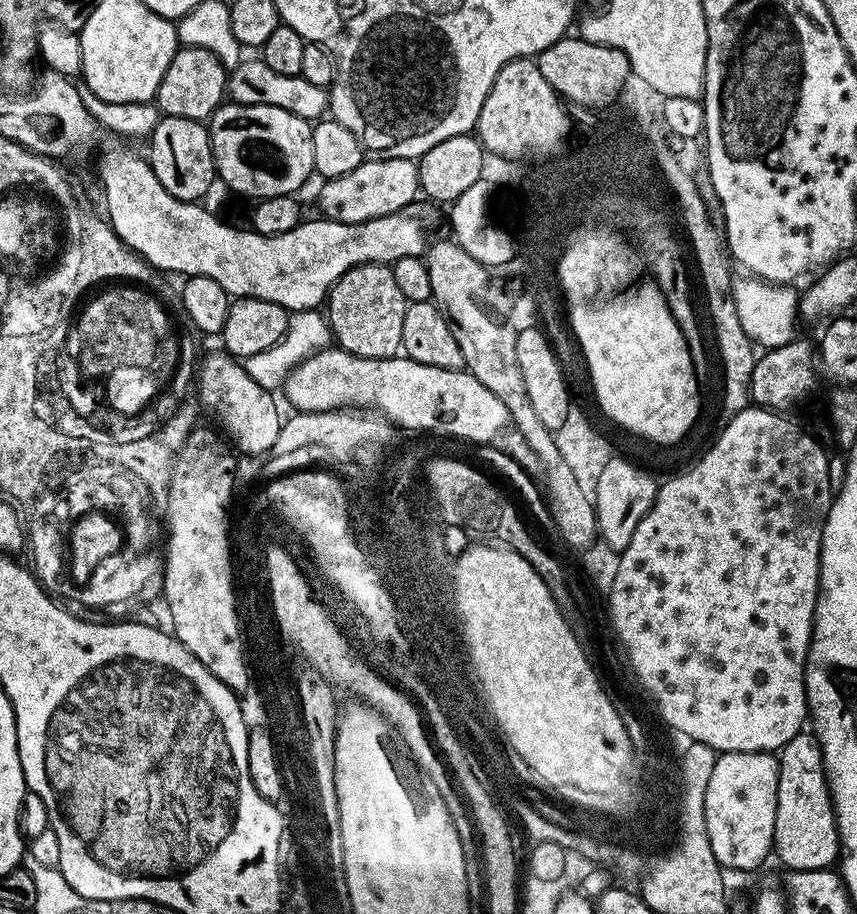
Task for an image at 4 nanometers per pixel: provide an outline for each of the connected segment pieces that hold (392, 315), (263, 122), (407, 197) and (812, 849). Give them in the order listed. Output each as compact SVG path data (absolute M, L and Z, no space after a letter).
M389 265L354 266L338 278L326 297L326 319L331 329L331 339L355 356L387 360L401 351L402 318L408 306L402 290L398 290L398 282L394 282Z
M224 102L206 127L219 183L240 196L256 196L257 201L290 196L313 175L312 124L278 106Z
M406 158L365 159L350 174L342 174L333 180L325 179L320 188L320 208L325 217L347 224L361 224L386 214L394 214L421 195L420 169L417 161Z
M802 730L784 748L779 749L778 794L772 847L788 872L832 868L840 855L840 835L836 829L836 811L832 809L832 792L828 788L828 775L824 772L824 755L820 742L811 731Z

